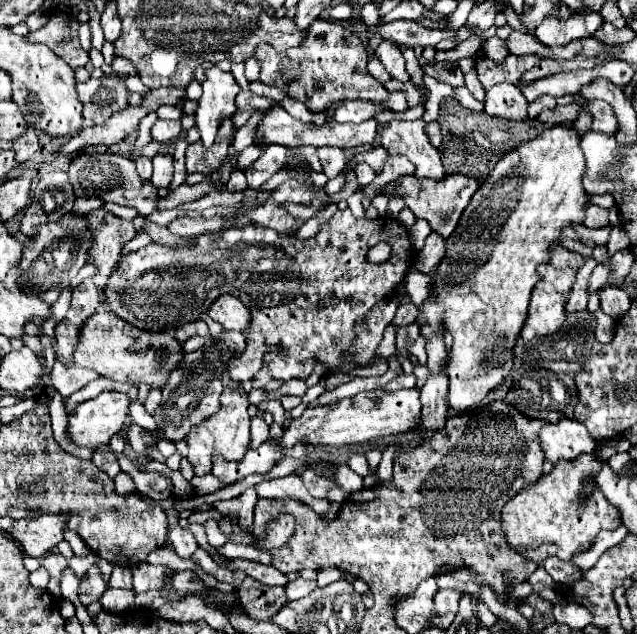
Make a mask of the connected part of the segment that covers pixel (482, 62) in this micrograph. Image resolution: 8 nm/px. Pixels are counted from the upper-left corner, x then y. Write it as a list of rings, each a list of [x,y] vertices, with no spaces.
[[[510,54],[503,62],[495,62],[488,57],[476,60],[478,79],[485,91],[499,83],[518,84],[525,71],[539,64],[540,57],[535,55],[518,56]]]

